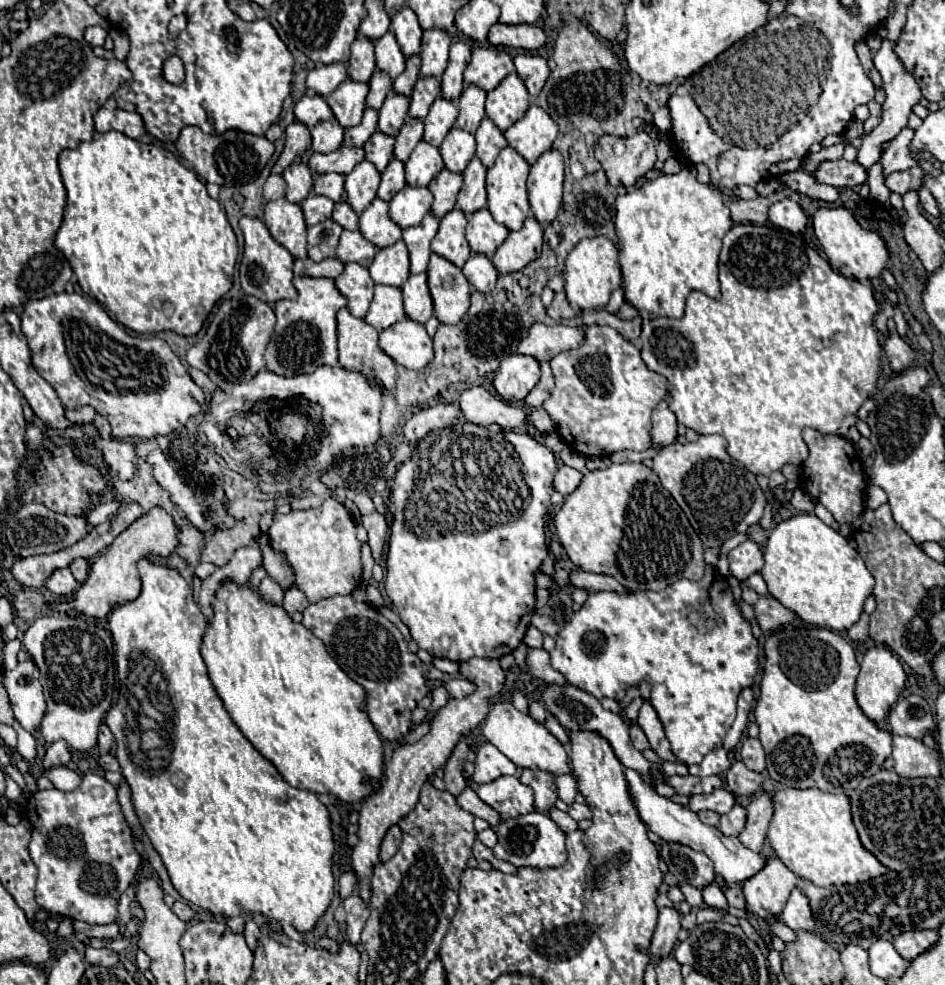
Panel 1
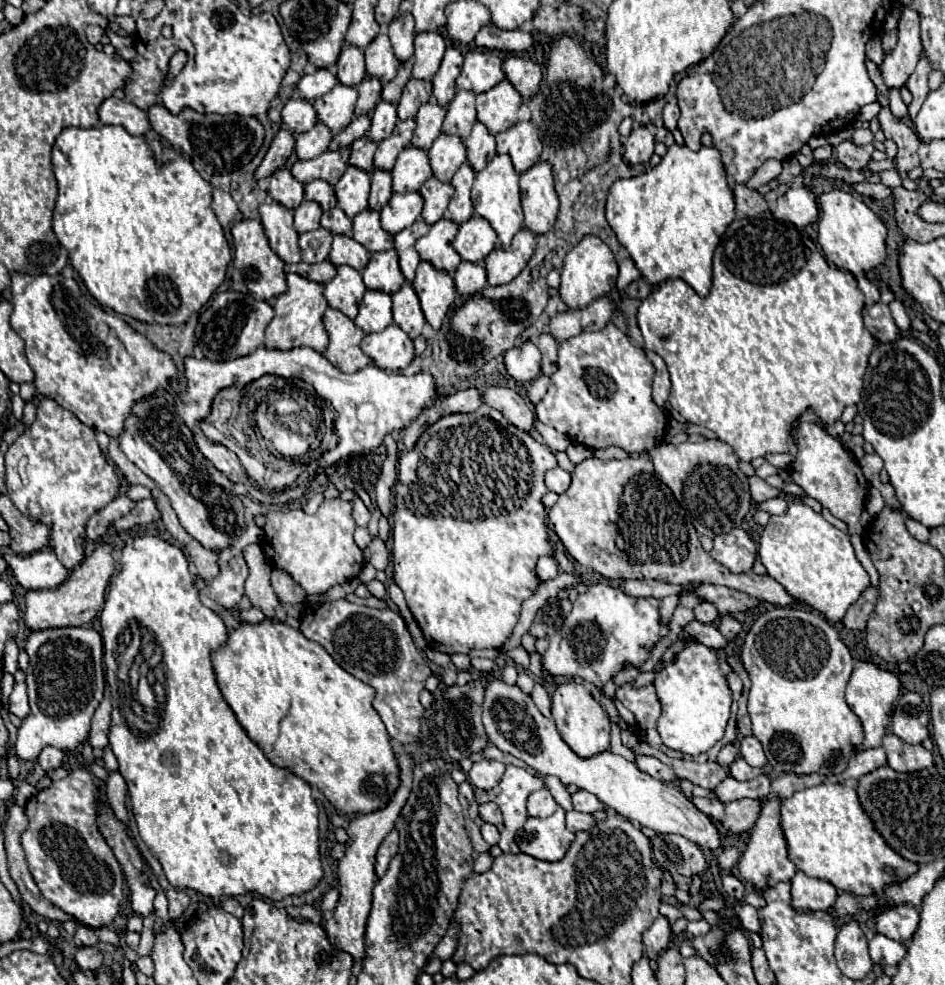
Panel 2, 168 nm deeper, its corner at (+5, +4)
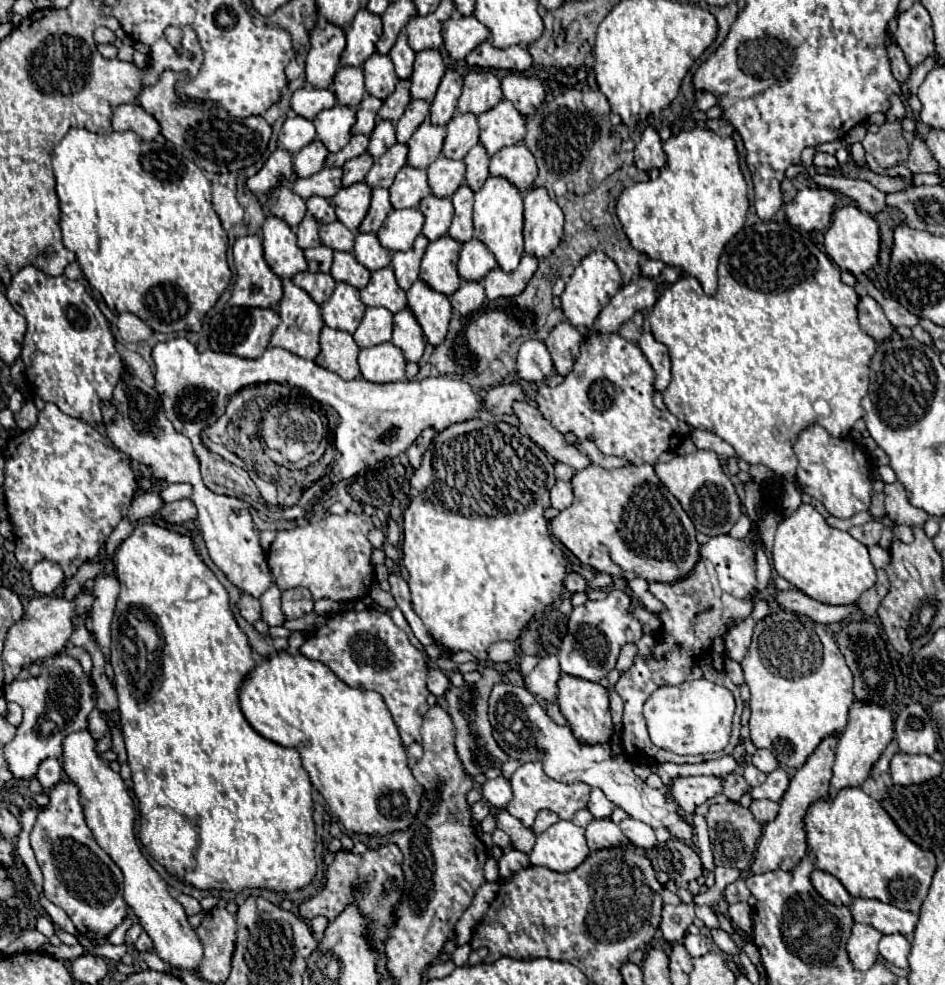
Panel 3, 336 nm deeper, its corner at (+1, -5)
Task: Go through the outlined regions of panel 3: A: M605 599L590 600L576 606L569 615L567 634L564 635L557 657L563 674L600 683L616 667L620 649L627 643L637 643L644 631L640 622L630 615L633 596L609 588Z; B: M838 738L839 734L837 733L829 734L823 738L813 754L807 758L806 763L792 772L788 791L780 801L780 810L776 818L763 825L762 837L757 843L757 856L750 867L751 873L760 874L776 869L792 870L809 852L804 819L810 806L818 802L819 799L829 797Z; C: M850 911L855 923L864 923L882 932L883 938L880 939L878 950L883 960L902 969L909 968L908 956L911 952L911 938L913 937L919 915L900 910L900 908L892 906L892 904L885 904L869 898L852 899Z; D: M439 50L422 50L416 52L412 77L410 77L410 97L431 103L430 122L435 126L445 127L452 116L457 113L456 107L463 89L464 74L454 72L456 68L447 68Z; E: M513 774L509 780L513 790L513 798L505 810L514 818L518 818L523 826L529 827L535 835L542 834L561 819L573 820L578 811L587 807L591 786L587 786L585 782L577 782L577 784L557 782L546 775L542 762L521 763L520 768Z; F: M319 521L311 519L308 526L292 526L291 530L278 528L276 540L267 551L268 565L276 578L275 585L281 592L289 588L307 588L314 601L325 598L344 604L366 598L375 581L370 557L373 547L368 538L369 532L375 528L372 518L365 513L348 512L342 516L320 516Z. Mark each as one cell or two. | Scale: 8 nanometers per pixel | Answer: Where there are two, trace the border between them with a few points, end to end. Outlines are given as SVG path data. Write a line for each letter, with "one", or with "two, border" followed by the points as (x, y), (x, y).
A: one
B: one
C: two, border (883, 935), (902, 933), (910, 938)
D: two, border (448, 68), (441, 77), (433, 100), (430, 102)
E: two, border (561, 818), (550, 809), (543, 808), (528, 826)
F: one

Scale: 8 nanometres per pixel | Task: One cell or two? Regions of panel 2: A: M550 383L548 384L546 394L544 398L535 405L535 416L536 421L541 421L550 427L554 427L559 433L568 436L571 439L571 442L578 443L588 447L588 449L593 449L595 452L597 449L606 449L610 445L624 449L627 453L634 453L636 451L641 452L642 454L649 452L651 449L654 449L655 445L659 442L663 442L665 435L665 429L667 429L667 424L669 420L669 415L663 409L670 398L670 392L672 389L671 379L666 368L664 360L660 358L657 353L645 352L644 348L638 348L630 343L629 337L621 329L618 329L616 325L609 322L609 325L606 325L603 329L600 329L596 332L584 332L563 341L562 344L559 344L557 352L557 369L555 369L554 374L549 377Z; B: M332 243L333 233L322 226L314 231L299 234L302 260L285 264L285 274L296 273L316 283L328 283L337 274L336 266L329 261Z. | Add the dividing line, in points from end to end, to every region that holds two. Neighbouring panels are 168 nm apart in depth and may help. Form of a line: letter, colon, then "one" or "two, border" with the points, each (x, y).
A: two, border (646, 352), (645, 356), (653, 364), (654, 368), (651, 384), (652, 400), (662, 408)
B: two, border (302, 260), (311, 263), (328, 260)

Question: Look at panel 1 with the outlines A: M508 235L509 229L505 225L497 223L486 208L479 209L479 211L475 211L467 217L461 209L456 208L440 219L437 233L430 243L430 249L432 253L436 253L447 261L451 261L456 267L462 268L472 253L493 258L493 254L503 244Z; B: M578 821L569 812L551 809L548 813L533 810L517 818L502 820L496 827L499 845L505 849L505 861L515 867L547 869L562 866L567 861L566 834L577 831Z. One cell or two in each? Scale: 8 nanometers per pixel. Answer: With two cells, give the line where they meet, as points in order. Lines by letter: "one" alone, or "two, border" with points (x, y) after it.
A: two, border (467, 217), (465, 238), (472, 252)
B: two, border (548, 813), (556, 823), (566, 833)

